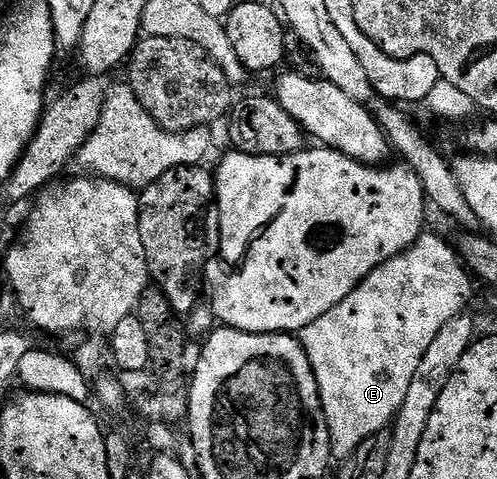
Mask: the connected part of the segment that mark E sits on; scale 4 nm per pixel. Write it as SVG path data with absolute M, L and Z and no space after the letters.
M421 234L412 247L390 261L378 265L330 313L322 313L318 321L306 325L298 332L298 338L310 357L314 377L318 381L318 393L330 429L330 445L333 460L343 461L354 454L372 435L385 430L396 418L402 401L406 401L406 392L410 390L410 381L418 369L426 349L434 337L438 337L442 327L454 317L465 314L468 302L472 299L473 276L464 266L451 242L439 239L436 235Z

